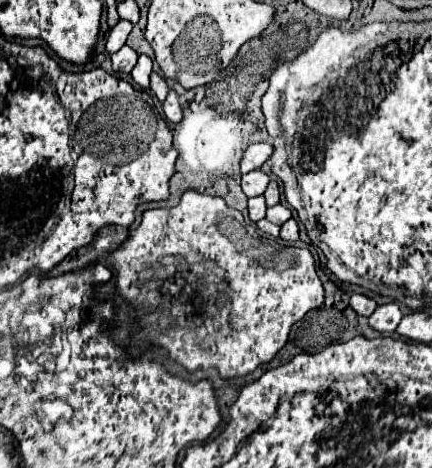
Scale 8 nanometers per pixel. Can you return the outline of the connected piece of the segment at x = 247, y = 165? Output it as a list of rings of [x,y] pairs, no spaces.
[[[267,140],[267,142],[261,142],[261,144],[251,144],[245,152],[243,152],[243,158],[241,158],[241,172],[251,172],[251,170],[257,170],[261,168],[263,162],[269,160],[269,156],[273,154],[273,144]]]

